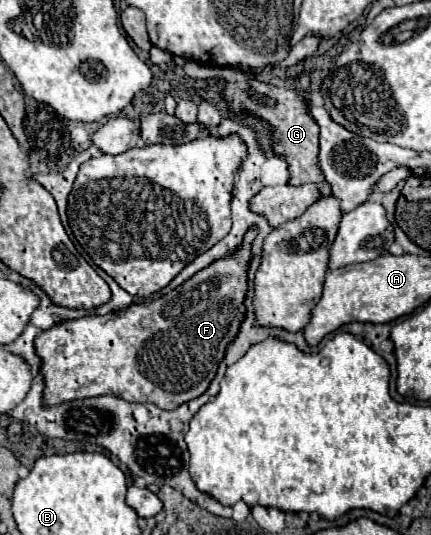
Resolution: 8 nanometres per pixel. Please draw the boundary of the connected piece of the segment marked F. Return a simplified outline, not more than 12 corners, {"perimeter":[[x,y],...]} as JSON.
{"perimeter":[[255,229],[169,295],[41,331],[43,403],[205,393]]}

